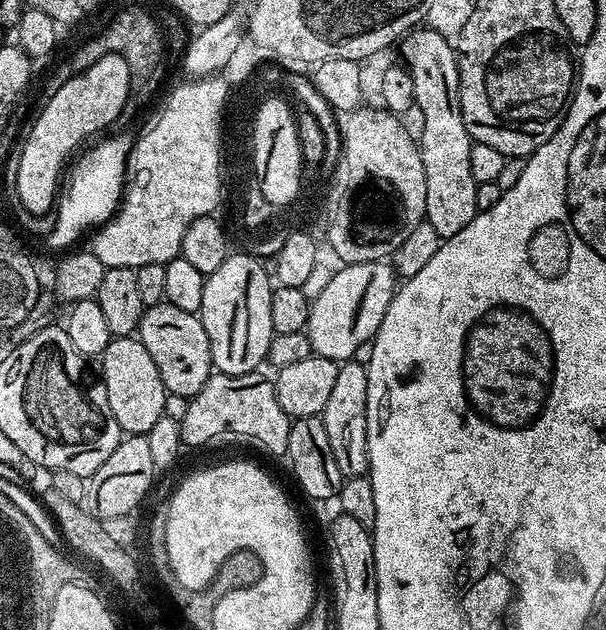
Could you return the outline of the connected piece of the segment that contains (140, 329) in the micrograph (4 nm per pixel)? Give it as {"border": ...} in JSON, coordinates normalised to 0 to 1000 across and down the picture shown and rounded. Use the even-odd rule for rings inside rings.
{"border":[[[271,478],[233,489],[223,514],[223,537],[229,548],[236,548],[236,560],[243,560],[249,579],[256,579],[272,627],[317,633],[328,617],[335,617],[353,587],[342,522],[335,522],[320,502],[295,497],[295,490]]]}

